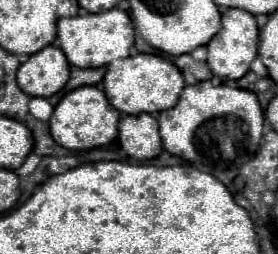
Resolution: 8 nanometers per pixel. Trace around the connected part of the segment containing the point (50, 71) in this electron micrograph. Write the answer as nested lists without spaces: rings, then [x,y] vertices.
[[[46,46],[44,50],[32,54],[28,62],[24,62],[16,80],[18,86],[30,96],[52,96],[56,94],[70,78],[70,64],[64,52],[58,46]]]

